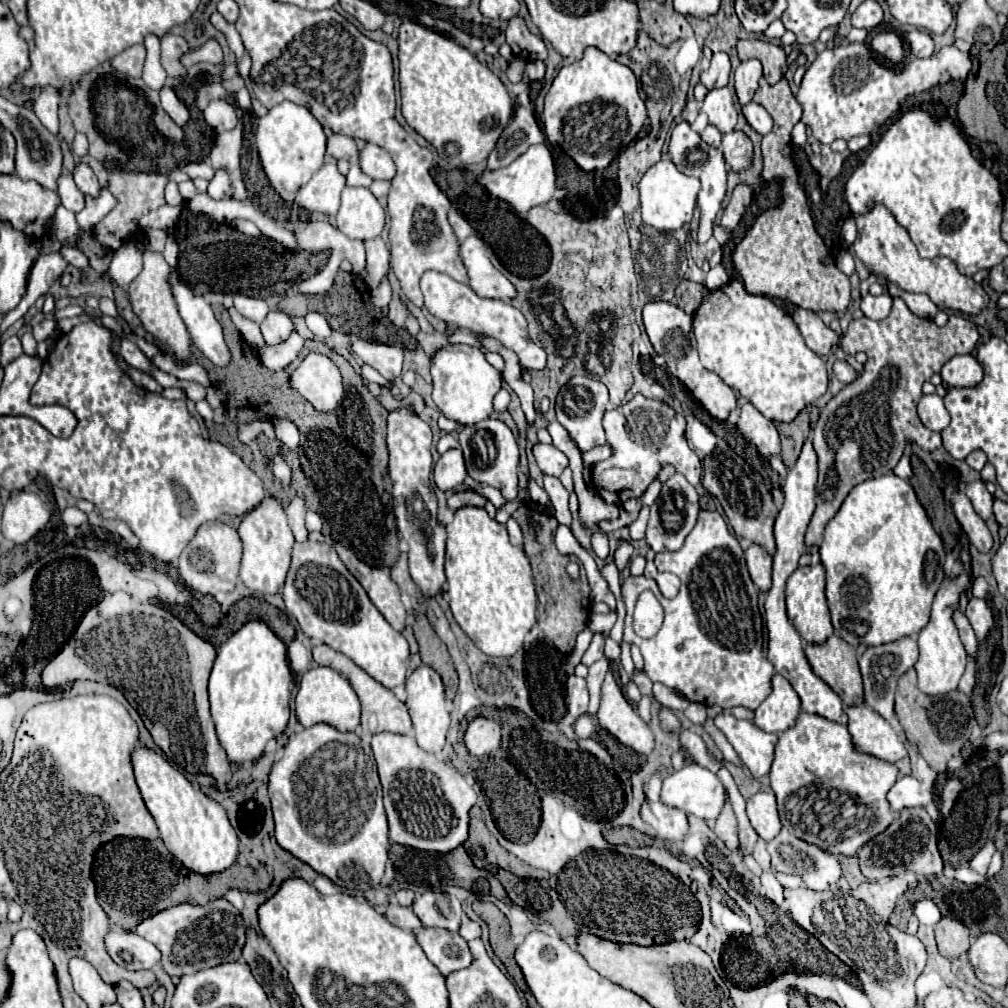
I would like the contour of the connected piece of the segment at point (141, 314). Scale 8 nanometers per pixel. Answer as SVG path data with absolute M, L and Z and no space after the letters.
M146 250L144 252L144 268L136 276L136 280L132 280L132 284L128 286L128 300L132 304L134 314L142 320L142 326L150 334L154 334L158 340L164 340L172 348L172 352L178 360L184 360L190 356L190 338L188 338L186 326L178 314L176 302L170 294L170 286L166 282L168 272L170 272L170 266L168 266L168 262L164 264L164 256L158 252Z

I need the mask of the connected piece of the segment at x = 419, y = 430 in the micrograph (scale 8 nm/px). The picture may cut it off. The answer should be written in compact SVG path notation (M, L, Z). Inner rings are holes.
M400 404L398 410L388 414L388 450L390 450L390 480L392 480L392 498L394 514L400 538L410 544L410 576L420 586L426 596L436 596L444 590L444 548L446 548L446 530L436 520L436 494L432 490L432 430L420 420L410 404Z

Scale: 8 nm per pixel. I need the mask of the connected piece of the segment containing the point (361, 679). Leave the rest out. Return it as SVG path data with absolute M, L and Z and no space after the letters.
M316 644L312 648L312 656L318 664L322 666L330 666L334 670L338 670L354 688L354 692L360 698L362 704L362 730L376 734L376 732L396 732L396 734L412 734L412 722L406 710L406 704L400 702L392 690L384 688L380 682L376 682L372 676L368 676L360 666L356 666L352 660L348 660L348 656L336 652L334 648L328 648L328 644Z

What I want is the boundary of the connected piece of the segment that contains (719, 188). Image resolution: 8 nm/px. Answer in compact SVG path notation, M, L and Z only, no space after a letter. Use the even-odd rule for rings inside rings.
M680 122L676 124L676 128L672 130L672 138L670 138L670 156L676 164L676 168L682 174L694 176L702 182L702 188L698 192L698 208L700 208L700 230L698 230L698 244L704 244L710 236L712 236L712 220L724 200L726 194L726 162L724 156L718 148L712 148L710 144L702 142L702 138L688 126L688 122Z

